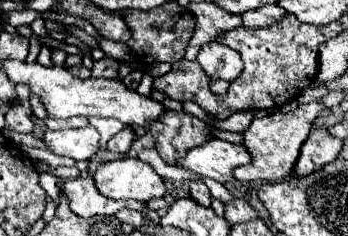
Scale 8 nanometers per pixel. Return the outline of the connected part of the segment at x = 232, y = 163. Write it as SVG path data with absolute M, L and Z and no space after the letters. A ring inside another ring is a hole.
M213 138L199 148L191 148L177 166L197 176L207 176L221 184L227 184L229 180L233 180L231 170L247 164L249 160L251 156L243 148L243 144L229 144L225 140Z

